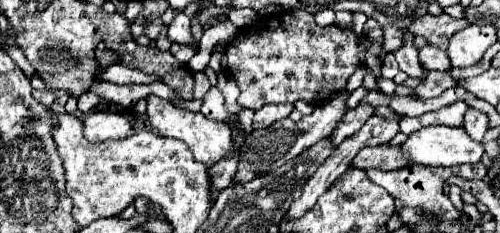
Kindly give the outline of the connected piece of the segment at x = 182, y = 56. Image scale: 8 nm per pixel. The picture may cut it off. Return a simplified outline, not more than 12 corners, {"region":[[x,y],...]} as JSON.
{"region":[[175,44],[171,52],[181,64],[195,56],[197,50],[189,44]]}

